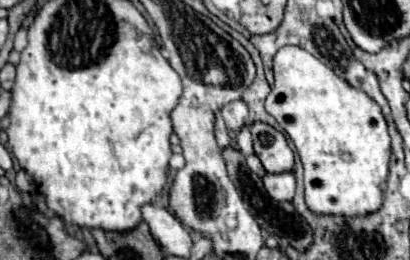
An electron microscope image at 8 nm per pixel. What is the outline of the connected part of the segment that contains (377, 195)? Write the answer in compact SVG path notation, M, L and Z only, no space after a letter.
M283 46L273 58L275 84L265 100L267 112L289 134L305 168L305 202L313 212L357 216L381 206L381 184L389 168L389 132L381 108L361 90L345 84L331 68L321 64L313 54L297 46Z

